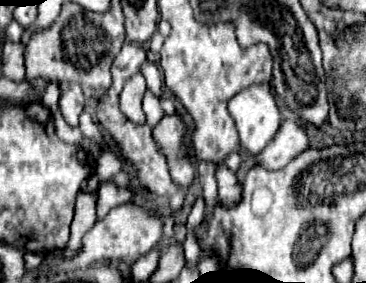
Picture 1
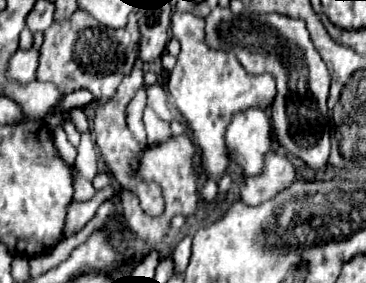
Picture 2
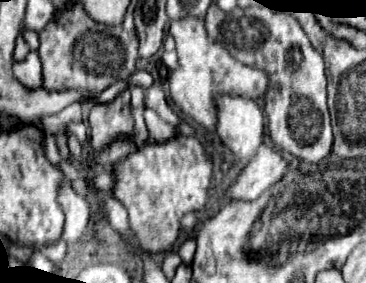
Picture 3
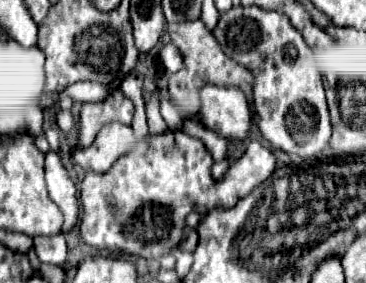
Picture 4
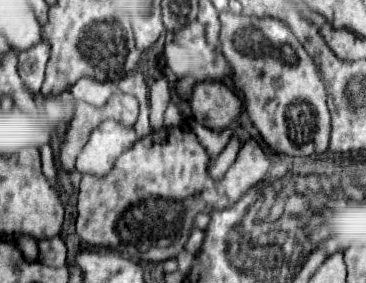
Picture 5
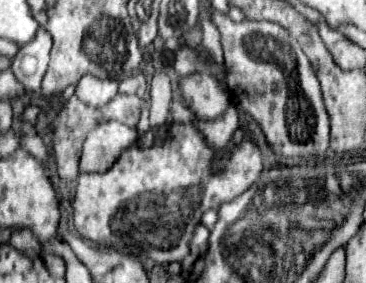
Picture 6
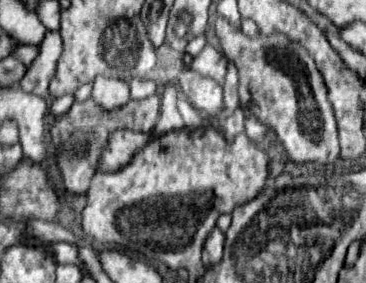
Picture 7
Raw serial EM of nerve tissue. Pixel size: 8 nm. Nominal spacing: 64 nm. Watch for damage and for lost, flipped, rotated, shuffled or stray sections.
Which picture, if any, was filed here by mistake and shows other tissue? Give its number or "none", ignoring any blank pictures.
none

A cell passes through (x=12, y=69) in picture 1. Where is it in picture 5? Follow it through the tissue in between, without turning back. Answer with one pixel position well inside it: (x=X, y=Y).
(x=32, y=65)

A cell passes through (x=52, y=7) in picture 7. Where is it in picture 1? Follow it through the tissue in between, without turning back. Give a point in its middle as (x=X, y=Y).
(x=26, y=13)

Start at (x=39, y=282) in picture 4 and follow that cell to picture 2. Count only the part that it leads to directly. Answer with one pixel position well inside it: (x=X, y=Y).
(x=20, y=271)

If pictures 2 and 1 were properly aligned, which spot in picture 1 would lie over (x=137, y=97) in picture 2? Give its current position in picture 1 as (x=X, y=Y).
(x=132, y=79)

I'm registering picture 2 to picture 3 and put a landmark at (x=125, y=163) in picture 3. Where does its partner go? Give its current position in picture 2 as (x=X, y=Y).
(x=124, y=162)

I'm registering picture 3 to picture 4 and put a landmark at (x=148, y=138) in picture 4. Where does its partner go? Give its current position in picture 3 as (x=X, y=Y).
(x=151, y=142)

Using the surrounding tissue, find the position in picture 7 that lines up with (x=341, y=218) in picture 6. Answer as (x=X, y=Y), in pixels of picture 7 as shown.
(x=352, y=223)

